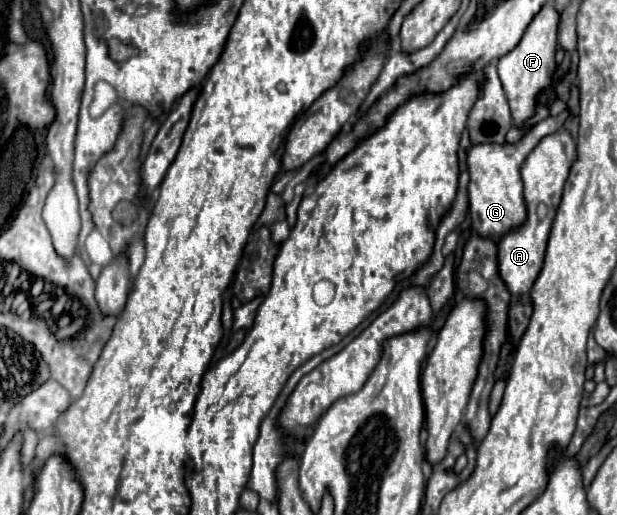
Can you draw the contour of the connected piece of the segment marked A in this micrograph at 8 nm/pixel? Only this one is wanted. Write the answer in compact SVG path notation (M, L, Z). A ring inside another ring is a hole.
M557 130L549 136L545 136L535 150L525 158L521 166L521 178L525 186L525 202L527 202L527 222L513 232L507 232L497 248L499 248L499 272L513 296L525 294L531 290L545 258L545 248L551 232L551 224L555 220L561 194L563 194L563 184L569 176L569 170L573 162L577 160L577 144L575 138L567 130Z

